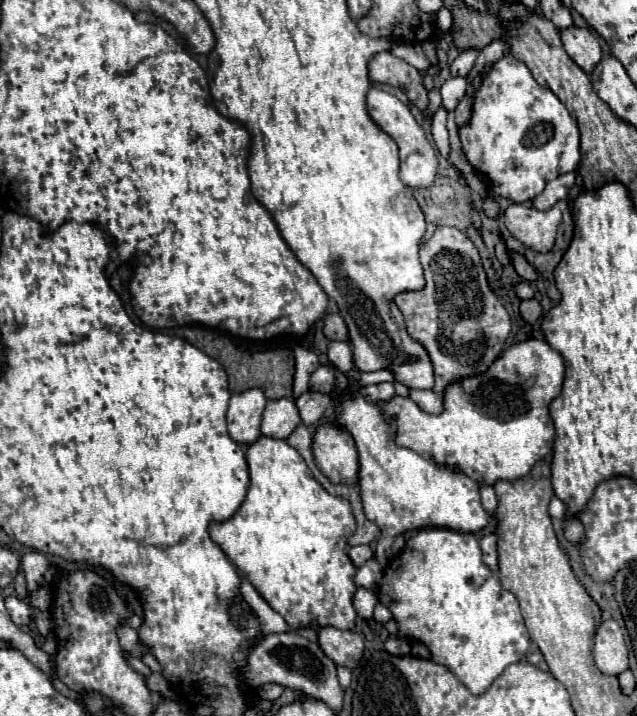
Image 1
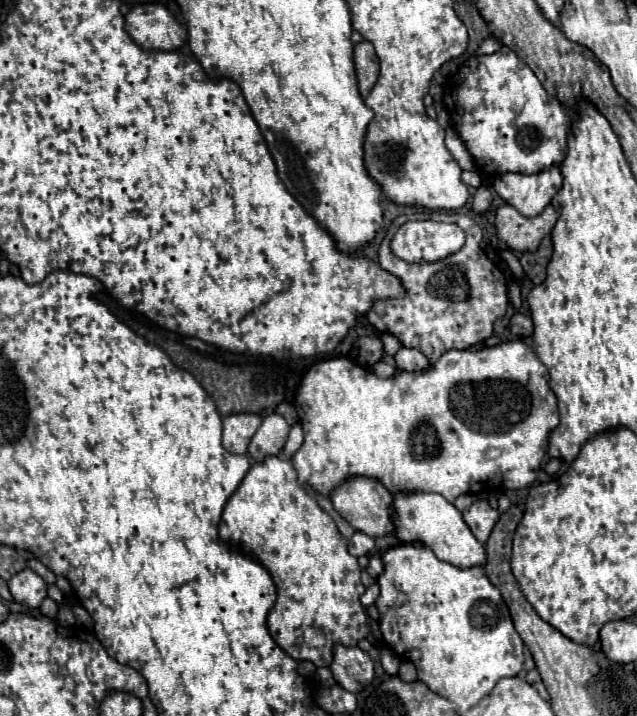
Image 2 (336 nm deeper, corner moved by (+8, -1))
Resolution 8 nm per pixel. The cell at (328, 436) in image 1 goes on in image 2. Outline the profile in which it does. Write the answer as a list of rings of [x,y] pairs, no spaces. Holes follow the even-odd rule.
[[[352,475],[346,481],[342,481],[336,489],[332,489],[330,493],[330,501],[334,505],[334,509],[356,529],[362,531],[370,537],[382,537],[392,533],[392,521],[390,521],[390,503],[392,503],[392,495],[390,491],[374,477],[362,477],[362,475]]]

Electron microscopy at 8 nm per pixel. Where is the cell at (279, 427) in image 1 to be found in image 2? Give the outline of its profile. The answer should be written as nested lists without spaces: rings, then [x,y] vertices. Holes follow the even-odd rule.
[[[270,413],[268,417],[264,417],[260,429],[250,441],[250,447],[248,447],[250,457],[254,461],[262,461],[268,455],[278,455],[286,443],[288,431],[290,431],[290,425],[282,415]]]

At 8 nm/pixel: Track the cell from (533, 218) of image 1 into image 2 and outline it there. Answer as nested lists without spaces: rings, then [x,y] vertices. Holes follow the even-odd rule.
[[[500,205],[496,211],[496,233],[512,251],[536,251],[542,237],[548,235],[558,215],[548,205],[540,215],[528,219],[520,215],[512,205]]]

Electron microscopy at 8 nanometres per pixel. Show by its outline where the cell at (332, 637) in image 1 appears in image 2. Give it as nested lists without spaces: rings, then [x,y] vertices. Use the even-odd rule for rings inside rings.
[[[334,645],[334,659],[330,663],[334,679],[350,693],[362,691],[374,677],[374,665],[368,653],[358,647]]]

